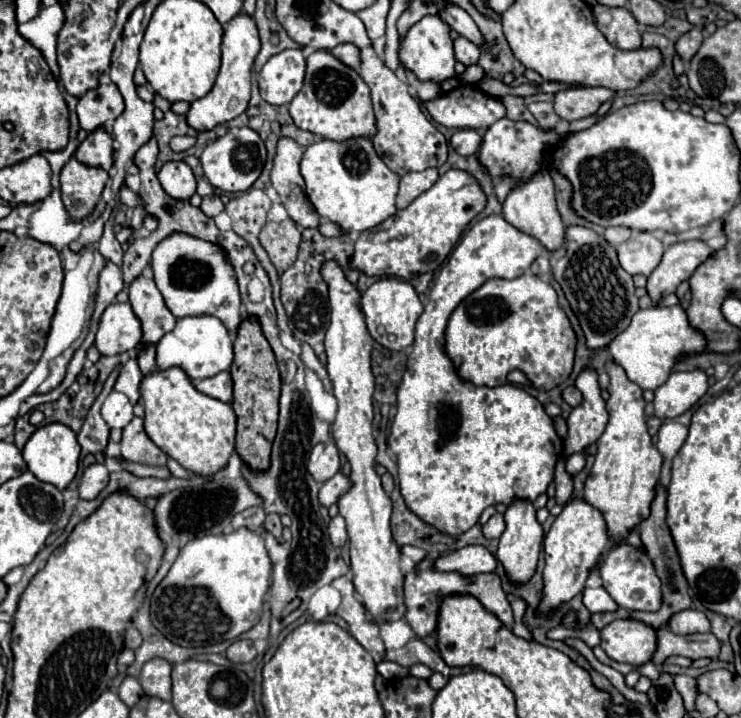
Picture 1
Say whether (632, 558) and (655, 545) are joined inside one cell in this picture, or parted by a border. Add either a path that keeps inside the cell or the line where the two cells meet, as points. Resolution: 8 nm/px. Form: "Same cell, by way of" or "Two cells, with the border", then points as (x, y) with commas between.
Two cells, with the border (630, 612), (656, 612), (658, 611), (658, 609), (660, 609), (662, 604), (660, 578), (656, 573), (652, 560), (648, 557), (646, 550), (643, 548)

